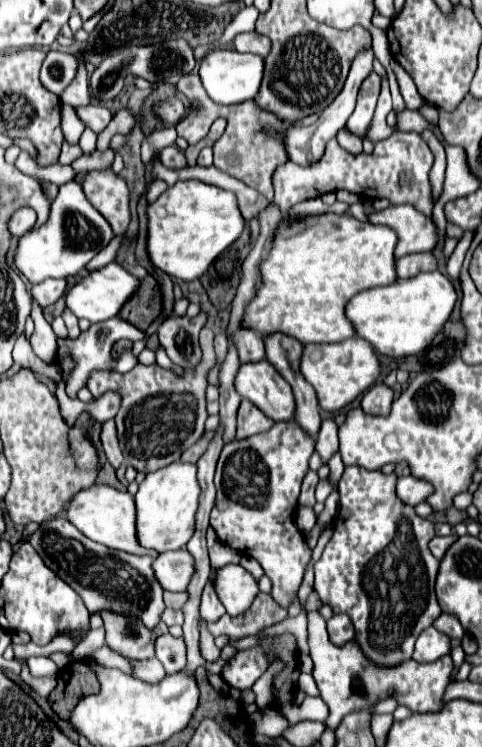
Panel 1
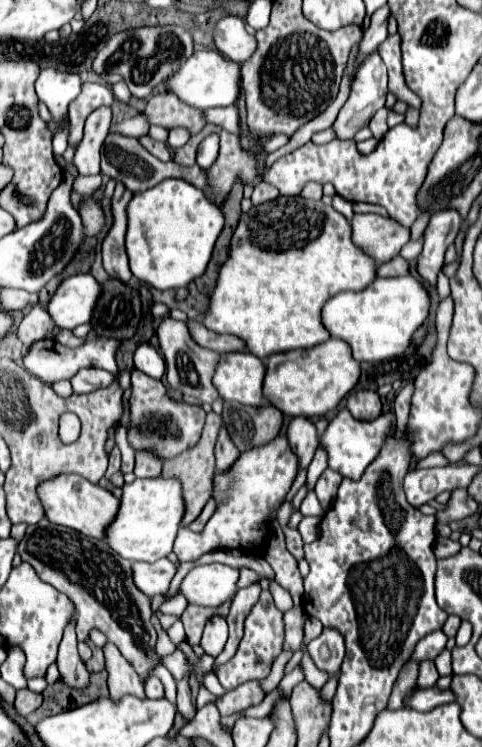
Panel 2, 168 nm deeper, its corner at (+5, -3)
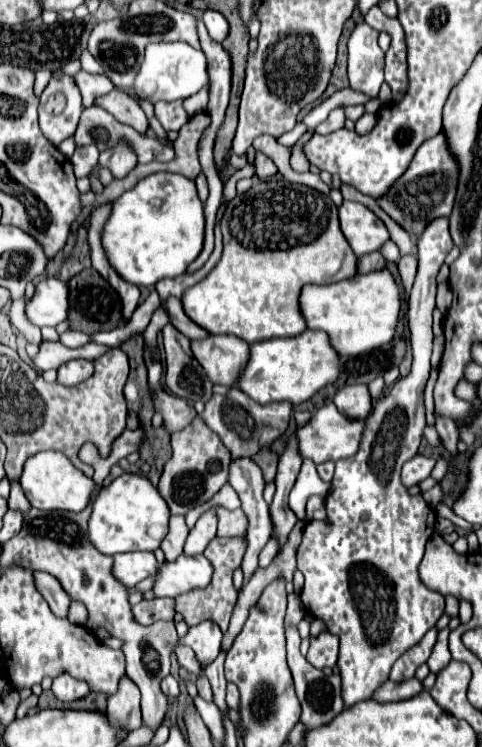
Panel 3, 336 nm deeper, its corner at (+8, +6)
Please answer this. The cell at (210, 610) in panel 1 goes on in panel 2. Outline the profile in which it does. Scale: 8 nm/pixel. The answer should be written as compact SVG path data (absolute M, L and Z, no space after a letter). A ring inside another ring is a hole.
M211 616L205 624L205 632L201 638L201 646L209 656L219 656L227 642L227 622L223 616Z

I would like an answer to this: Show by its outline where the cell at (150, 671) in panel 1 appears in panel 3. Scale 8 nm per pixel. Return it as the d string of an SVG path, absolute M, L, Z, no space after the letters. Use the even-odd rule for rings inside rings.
M168 675L164 681L162 681L162 691L168 695L168 697L178 697L182 693L182 687L180 687L180 681L174 679L172 675Z

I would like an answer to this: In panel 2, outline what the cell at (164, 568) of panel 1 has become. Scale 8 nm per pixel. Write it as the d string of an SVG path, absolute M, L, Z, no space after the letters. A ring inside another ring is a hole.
M161 558L153 564L149 562L135 562L133 564L133 580L141 592L149 598L155 594L167 594L169 584L177 572L177 566L169 558Z

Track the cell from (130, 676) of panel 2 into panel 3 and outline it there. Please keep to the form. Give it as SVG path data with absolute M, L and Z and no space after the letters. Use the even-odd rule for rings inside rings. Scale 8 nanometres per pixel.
M122 677L118 693L108 697L106 715L108 715L108 721L120 731L134 731L142 725L140 691L128 677Z

